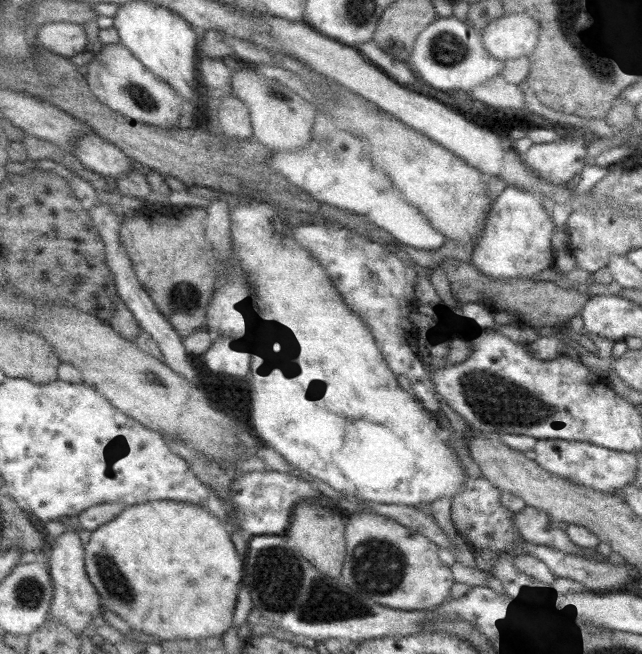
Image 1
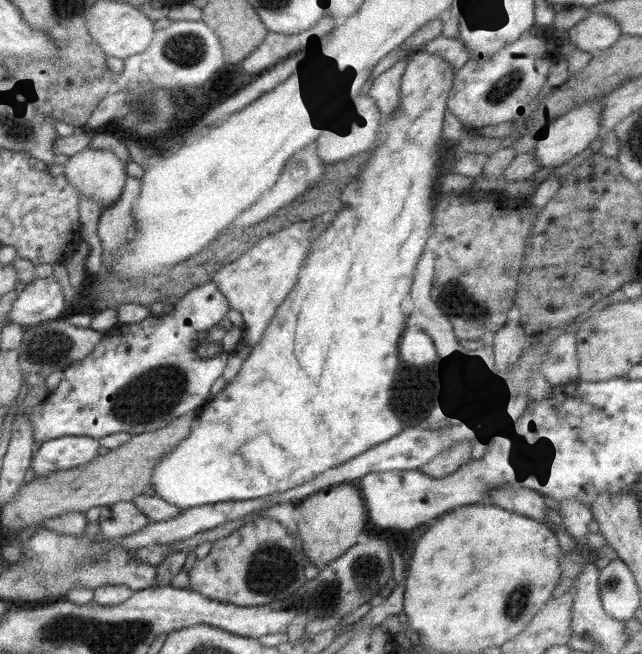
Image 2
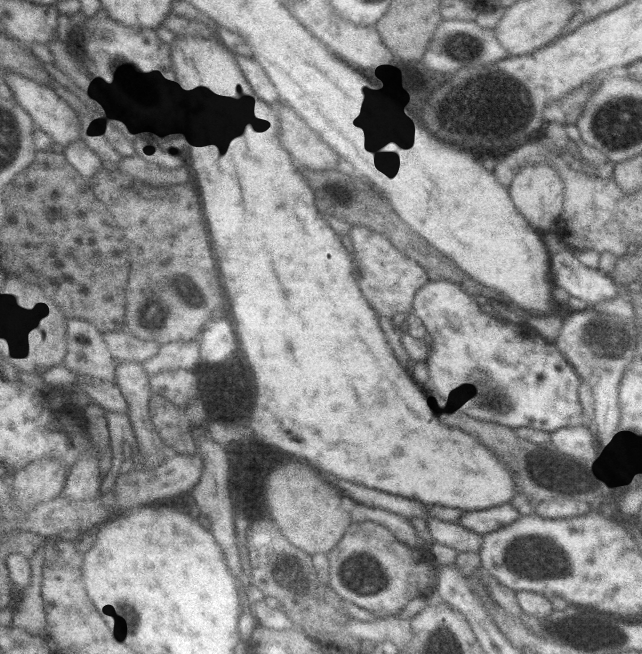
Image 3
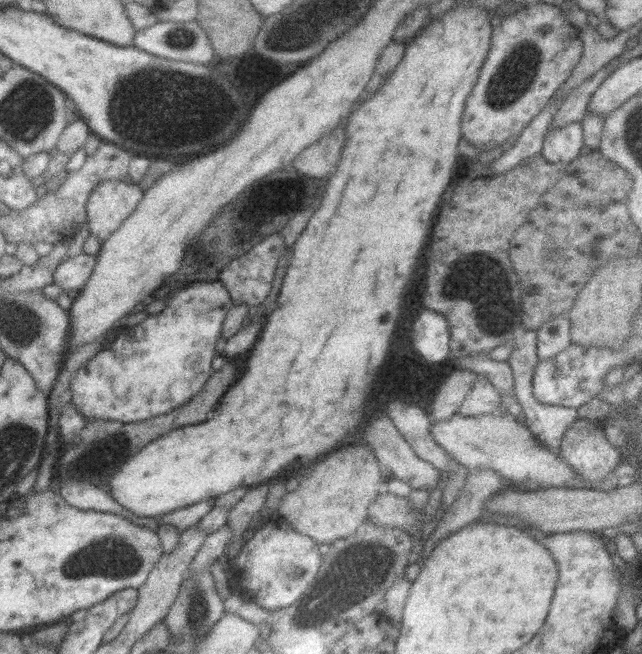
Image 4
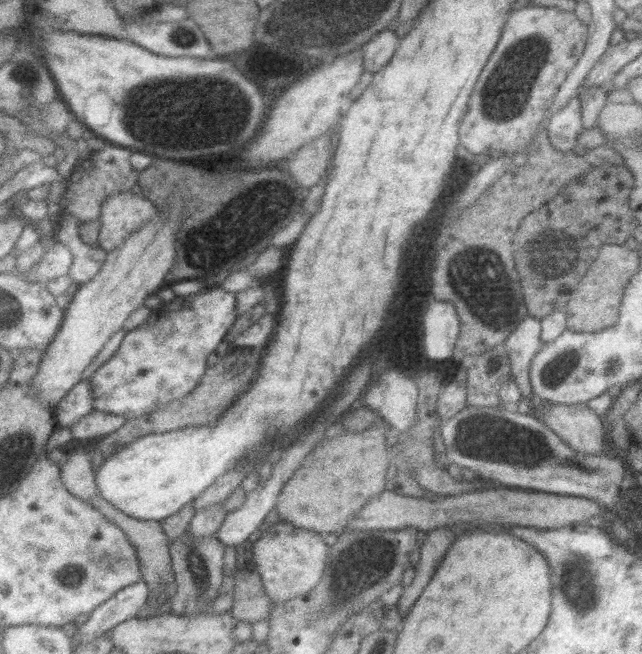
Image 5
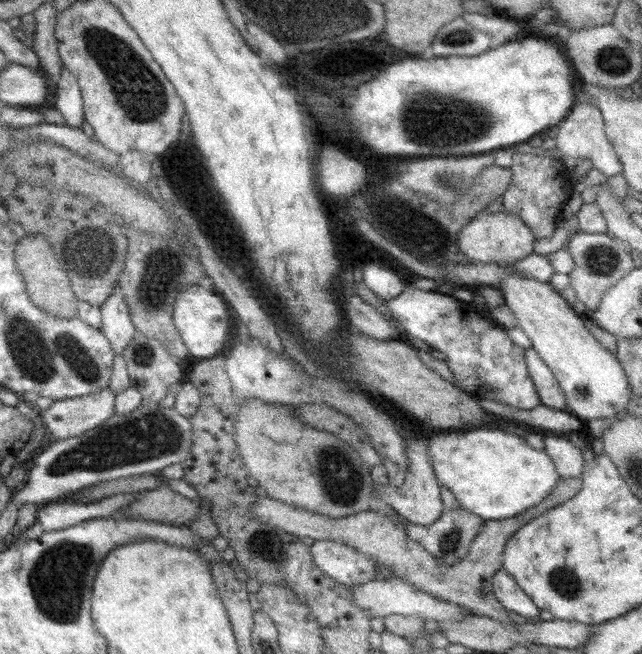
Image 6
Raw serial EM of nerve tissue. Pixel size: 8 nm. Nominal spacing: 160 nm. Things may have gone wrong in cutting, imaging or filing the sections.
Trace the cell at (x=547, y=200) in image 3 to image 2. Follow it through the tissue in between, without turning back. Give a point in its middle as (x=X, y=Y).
(x=97, y=173)

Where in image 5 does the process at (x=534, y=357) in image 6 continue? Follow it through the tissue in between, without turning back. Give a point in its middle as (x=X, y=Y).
(x=78, y=403)

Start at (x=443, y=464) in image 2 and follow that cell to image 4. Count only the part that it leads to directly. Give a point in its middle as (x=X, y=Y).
(x=483, y=398)

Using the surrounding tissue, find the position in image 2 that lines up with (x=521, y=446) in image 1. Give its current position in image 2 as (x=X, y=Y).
(x=120, y=446)

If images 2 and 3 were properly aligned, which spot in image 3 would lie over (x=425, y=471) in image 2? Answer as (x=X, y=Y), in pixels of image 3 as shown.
(x=216, y=471)

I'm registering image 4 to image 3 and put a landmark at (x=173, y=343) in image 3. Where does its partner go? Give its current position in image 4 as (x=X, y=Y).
(x=468, y=343)

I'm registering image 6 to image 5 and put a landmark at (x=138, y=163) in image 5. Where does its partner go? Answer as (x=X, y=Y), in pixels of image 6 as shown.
(x=503, y=163)

